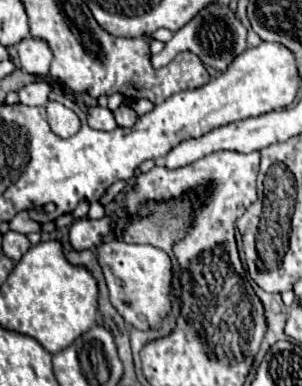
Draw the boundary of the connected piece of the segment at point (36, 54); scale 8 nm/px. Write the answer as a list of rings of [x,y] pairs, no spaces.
[[[24,38],[20,44],[16,44],[16,50],[18,50],[20,66],[24,72],[34,76],[48,76],[52,52],[44,40]]]

